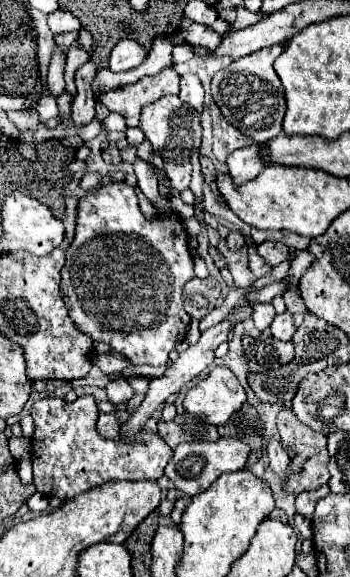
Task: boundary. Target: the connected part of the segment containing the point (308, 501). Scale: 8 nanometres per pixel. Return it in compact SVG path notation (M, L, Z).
M323 485L323 487L315 489L315 491L303 491L303 493L299 493L297 495L297 513L301 513L301 515L305 515L305 517L311 519L315 503L321 497L325 497L325 495L329 495L329 485Z

